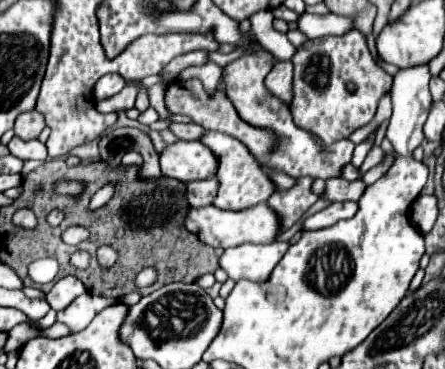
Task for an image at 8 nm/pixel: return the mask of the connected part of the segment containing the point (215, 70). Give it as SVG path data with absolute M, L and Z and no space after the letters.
M206 61L206 63L202 63L202 65L190 65L190 67L186 67L180 75L178 75L178 79L194 79L194 77L198 77L204 85L206 85L206 89L208 91L214 91L216 89L216 85L220 83L220 79L222 79L222 67L218 65L218 63L214 63L214 61Z

